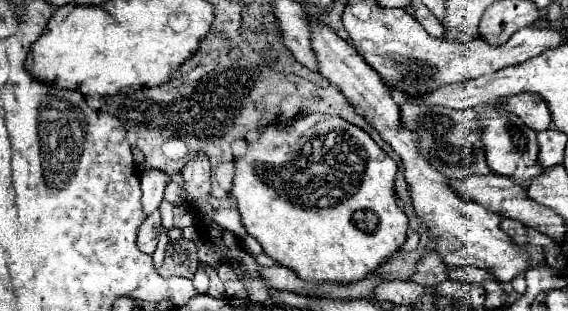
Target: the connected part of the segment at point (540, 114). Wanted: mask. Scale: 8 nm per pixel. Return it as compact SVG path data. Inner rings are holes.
M520 94L514 98L504 98L502 102L506 104L508 112L518 114L524 120L524 124L530 126L534 132L548 130L552 126L550 110L548 110L546 102L542 102L542 98L538 98L538 96Z

